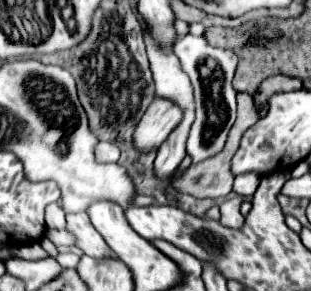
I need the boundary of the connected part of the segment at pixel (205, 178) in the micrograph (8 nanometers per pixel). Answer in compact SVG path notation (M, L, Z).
M238 94L236 96L238 102L238 118L226 138L226 146L214 156L208 158L206 162L198 162L198 164L190 164L180 176L172 176L170 184L182 192L182 194L190 194L194 198L226 198L232 192L232 184L234 184L234 174L230 172L230 158L234 156L234 152L240 146L240 138L242 134L252 126L252 96L250 94Z

